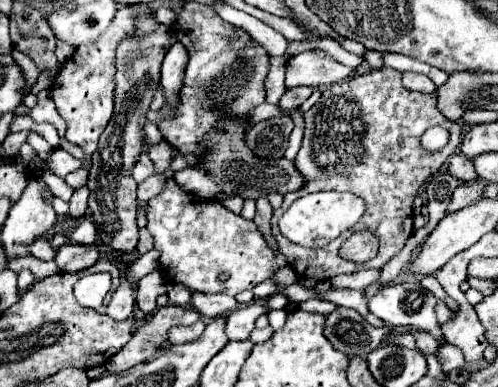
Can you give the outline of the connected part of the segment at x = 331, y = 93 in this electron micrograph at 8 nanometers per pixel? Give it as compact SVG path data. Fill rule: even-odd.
M379 68L365 76L355 76L323 90L321 100L305 112L305 136L295 160L297 168L301 174L305 174L305 178L309 178L309 182L301 192L287 194L283 206L275 210L271 218L273 238L297 274L301 278L311 276L315 280L329 280L337 274L353 274L365 268L383 268L413 234L413 200L417 190L457 150L461 130L463 128L457 122L447 120L437 110L435 94L405 90L401 84L401 72L393 68ZM431 126L443 126L449 132L447 146L435 154L421 146L421 136ZM321 190L351 192L363 198L365 216L353 230L343 232L331 244L323 248L301 248L279 232L277 222L285 208L289 208L297 198ZM367 228L379 236L379 254L365 264L343 260L339 256L339 246L343 240L347 240L353 232Z

